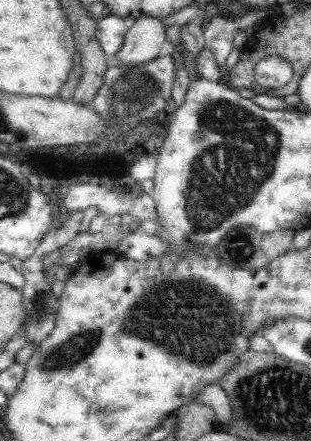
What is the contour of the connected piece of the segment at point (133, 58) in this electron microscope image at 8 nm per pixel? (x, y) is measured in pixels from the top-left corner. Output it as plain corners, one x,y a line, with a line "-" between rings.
140,16
129,21
120,51
115,56
121,60
120,66
133,66
156,59
166,45
166,26
161,19

